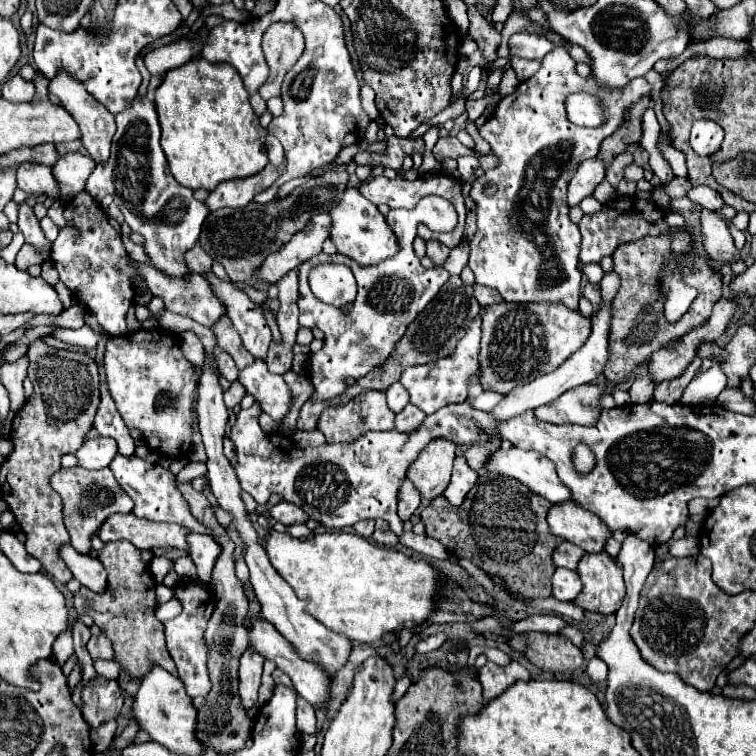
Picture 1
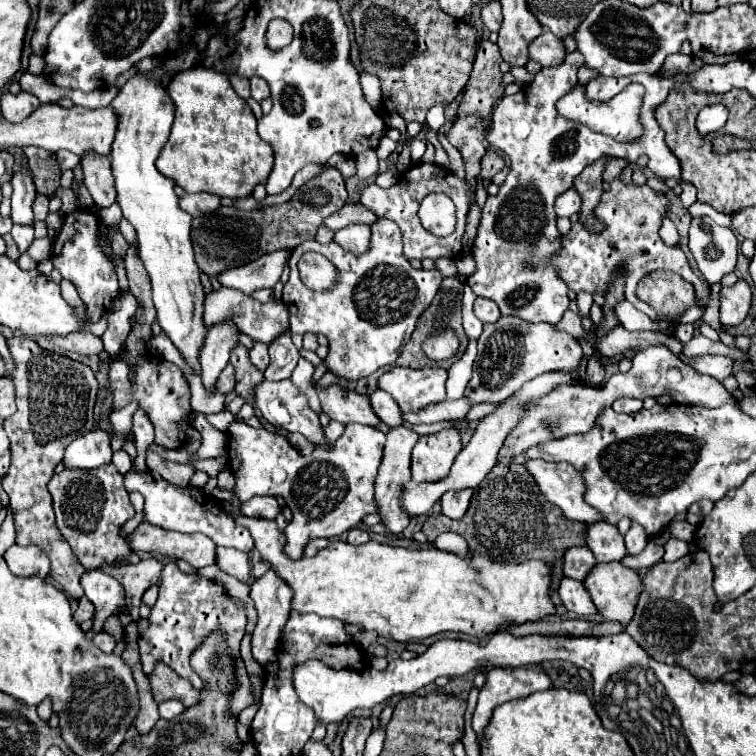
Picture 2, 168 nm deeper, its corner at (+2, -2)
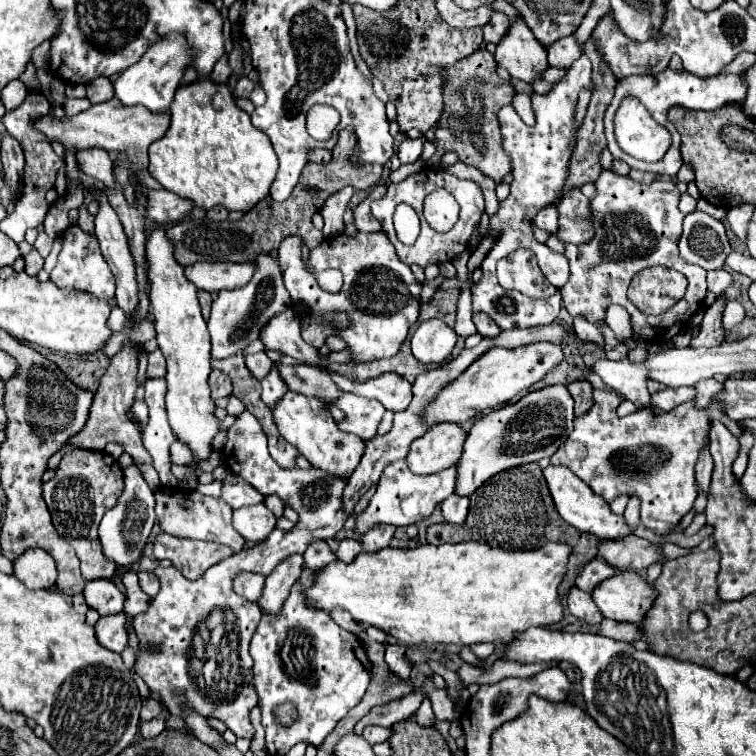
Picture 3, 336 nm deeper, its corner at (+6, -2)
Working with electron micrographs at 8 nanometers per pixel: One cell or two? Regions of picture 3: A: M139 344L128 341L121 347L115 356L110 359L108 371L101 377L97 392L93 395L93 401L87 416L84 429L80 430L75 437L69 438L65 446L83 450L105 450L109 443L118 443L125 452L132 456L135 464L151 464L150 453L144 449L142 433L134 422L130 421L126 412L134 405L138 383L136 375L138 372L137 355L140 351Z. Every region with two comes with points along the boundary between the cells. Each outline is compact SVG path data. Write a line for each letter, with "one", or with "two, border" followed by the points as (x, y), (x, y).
A: one

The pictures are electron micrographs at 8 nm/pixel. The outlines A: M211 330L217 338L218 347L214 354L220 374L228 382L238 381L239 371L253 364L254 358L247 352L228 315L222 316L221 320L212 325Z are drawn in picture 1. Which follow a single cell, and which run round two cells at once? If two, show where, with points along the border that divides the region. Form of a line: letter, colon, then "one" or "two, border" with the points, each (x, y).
A: two, border (218, 347), (231, 357), (239, 370)

